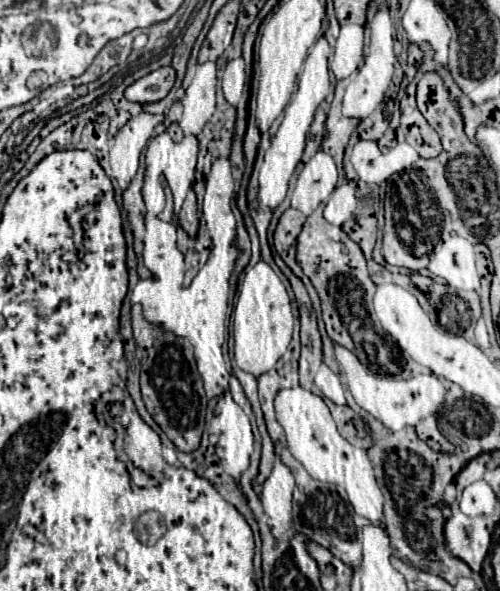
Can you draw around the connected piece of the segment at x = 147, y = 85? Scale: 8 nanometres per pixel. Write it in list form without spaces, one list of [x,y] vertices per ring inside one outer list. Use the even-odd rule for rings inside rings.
[[[160,67],[150,75],[138,79],[126,89],[126,99],[136,103],[156,103],[162,101],[174,87],[176,71],[172,67]]]

